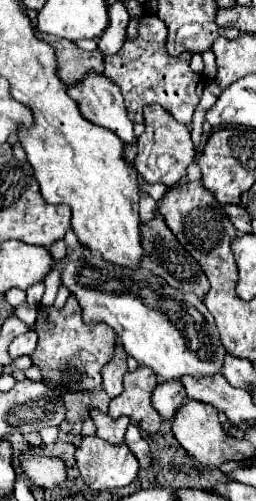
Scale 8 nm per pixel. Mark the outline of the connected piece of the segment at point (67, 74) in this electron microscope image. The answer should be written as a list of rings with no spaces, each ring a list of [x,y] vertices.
[[[36,31],[36,35],[50,43],[56,51],[56,59],[58,59],[58,75],[66,85],[74,85],[82,79],[82,75],[90,69],[102,73],[104,71],[104,63],[102,63],[102,53],[96,49],[92,53],[78,49],[72,41],[68,39],[60,39],[60,37],[52,37],[52,35],[42,35],[40,31]]]

